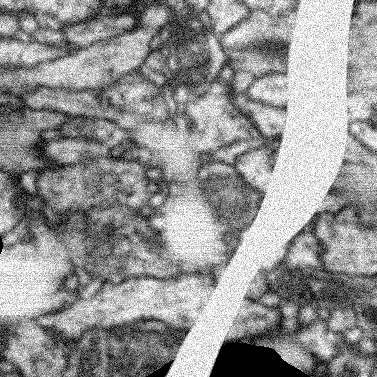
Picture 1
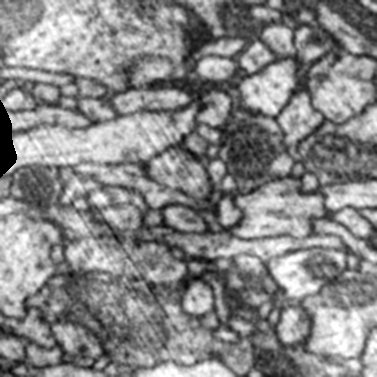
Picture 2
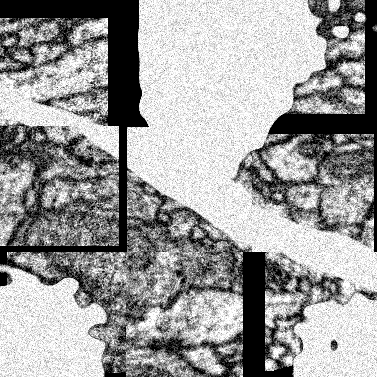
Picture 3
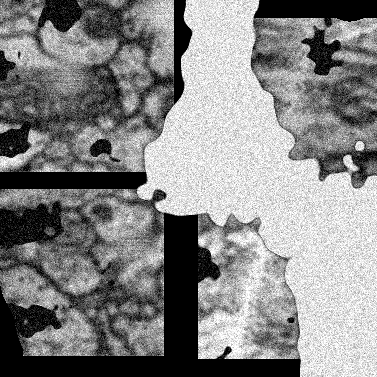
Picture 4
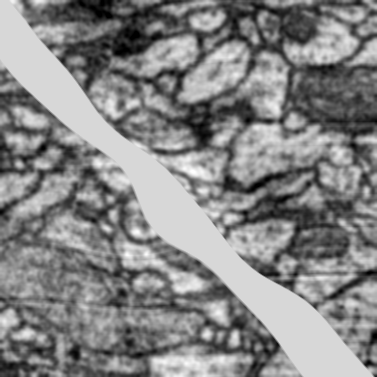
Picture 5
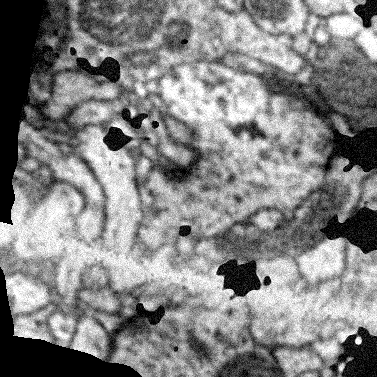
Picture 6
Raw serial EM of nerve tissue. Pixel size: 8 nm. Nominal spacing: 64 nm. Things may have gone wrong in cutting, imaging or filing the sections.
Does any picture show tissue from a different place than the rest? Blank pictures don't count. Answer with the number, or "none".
6

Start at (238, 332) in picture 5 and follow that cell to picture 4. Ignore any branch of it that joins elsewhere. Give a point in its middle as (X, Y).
(127, 307)

